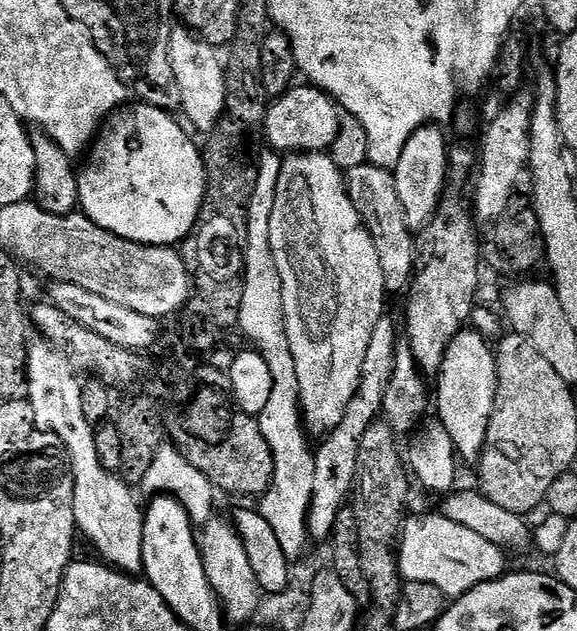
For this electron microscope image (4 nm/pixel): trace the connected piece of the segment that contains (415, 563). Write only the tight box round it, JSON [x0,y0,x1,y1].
[398,514,505,598]

